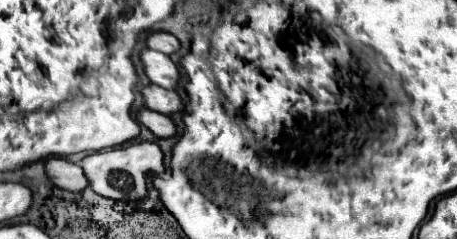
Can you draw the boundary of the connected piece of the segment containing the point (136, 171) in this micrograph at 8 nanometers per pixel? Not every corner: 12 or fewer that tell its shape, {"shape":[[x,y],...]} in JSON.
{"shape":[[157,142],[81,160],[91,188],[113,200],[147,198],[165,172]]}

